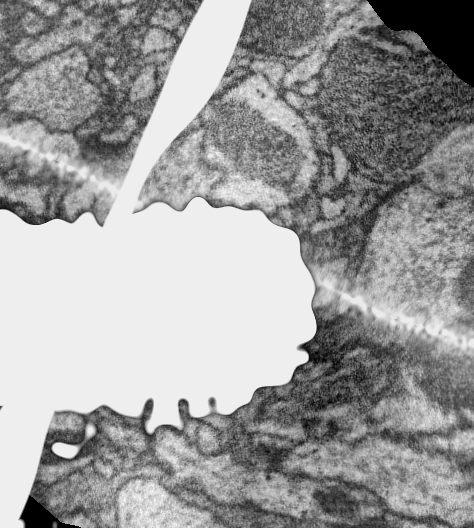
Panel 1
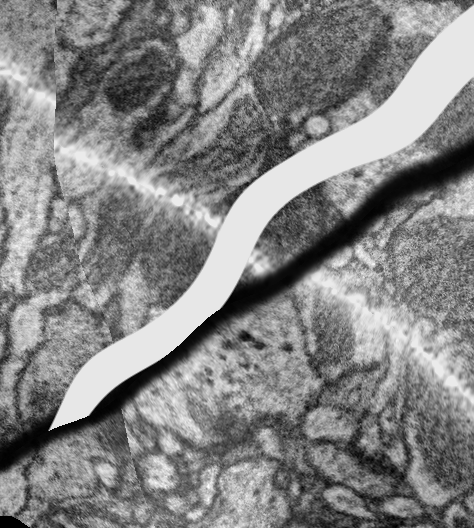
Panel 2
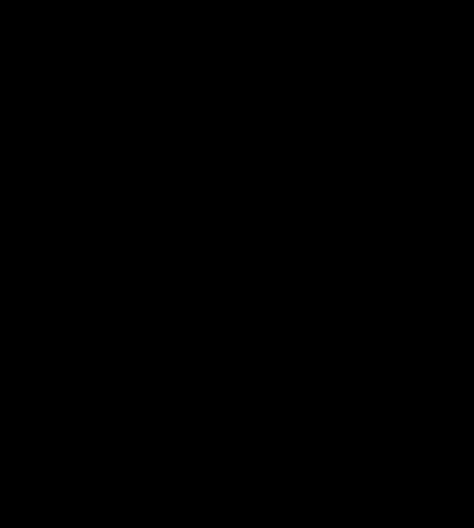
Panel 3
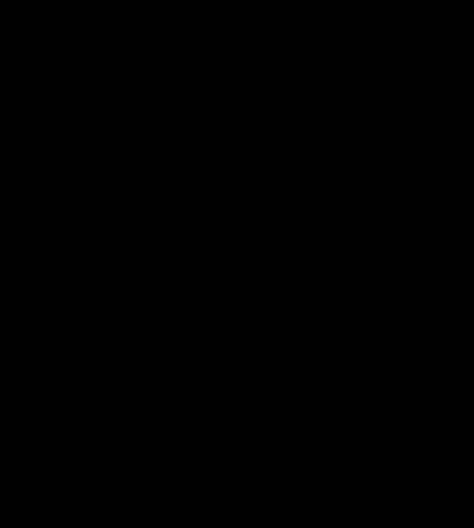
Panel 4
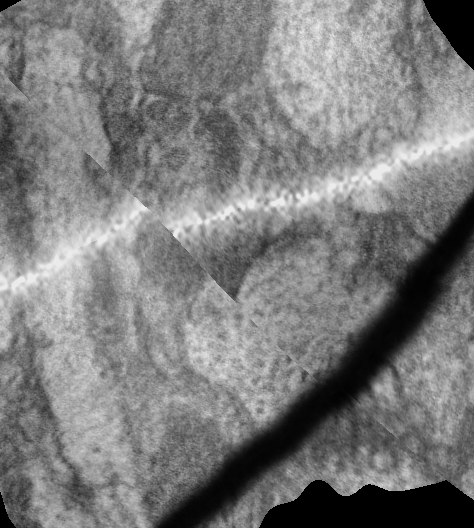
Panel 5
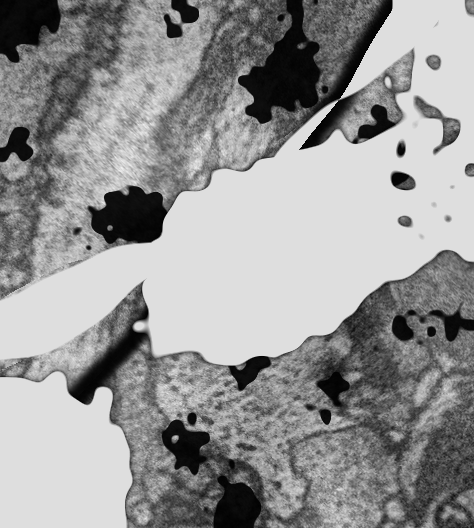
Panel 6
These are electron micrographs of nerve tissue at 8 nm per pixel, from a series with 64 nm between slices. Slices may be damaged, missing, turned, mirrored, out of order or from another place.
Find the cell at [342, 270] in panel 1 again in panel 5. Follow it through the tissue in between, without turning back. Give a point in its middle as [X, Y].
[340, 226]

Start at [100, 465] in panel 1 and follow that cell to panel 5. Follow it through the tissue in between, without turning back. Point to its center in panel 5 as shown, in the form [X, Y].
[33, 423]

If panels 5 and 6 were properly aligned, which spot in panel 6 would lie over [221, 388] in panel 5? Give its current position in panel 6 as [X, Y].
[145, 360]

